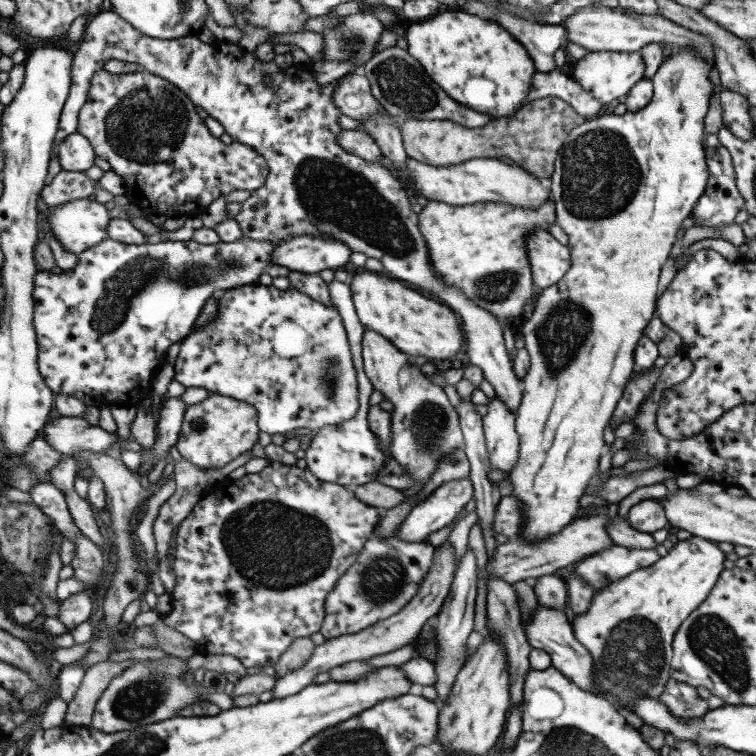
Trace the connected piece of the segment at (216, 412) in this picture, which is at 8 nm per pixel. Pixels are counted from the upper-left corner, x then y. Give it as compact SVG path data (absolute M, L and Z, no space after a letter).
M210 392L202 402L187 405L183 419L175 446L182 457L203 470L221 468L259 442L258 411L254 405L230 396Z

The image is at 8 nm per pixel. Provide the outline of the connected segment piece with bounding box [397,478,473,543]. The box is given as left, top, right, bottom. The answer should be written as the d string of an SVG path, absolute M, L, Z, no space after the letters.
M468 479L450 480L412 508L397 530L397 538L406 543L423 542L430 534L448 526L473 498L473 487Z

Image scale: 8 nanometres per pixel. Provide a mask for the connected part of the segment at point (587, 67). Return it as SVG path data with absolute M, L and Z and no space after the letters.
M589 52L584 58L575 61L573 79L590 92L605 107L616 98L620 99L630 92L630 88L644 78L645 65L639 52Z

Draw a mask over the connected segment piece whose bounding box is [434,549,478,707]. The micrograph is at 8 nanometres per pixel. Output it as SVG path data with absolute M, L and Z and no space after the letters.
M467 550L462 556L458 568L455 568L454 578L446 595L445 602L439 611L438 622L436 624L436 642L438 642L438 659L436 659L435 672L438 676L434 688L438 692L437 704L441 707L442 702L446 702L446 698L450 696L450 690L456 682L458 672L466 660L466 640L470 636L470 632L474 628L475 618L475 598L477 576L476 558L471 550Z

